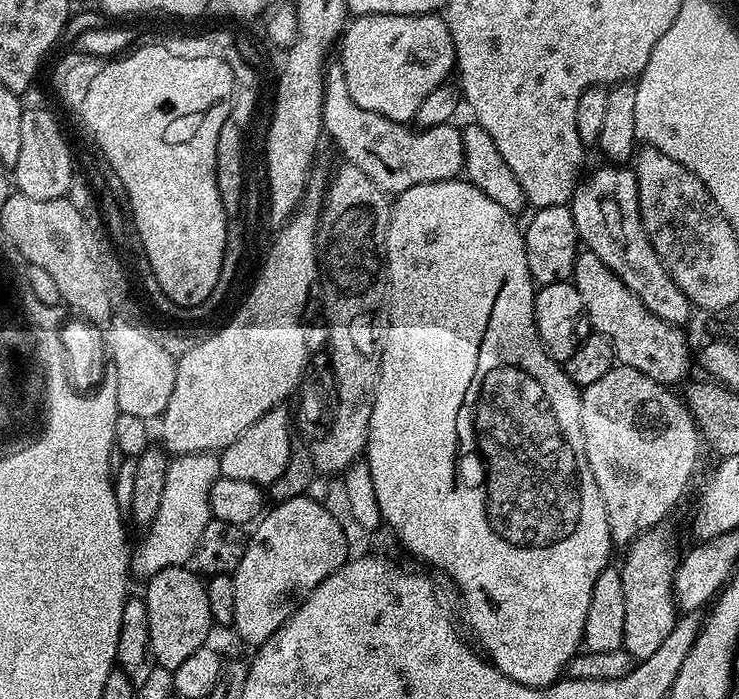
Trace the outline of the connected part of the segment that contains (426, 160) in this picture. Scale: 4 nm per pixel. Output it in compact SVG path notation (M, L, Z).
M332 62L327 65L324 73L324 105L322 106L322 114L324 115L323 131L340 147L340 152L344 155L343 159L349 164L358 166L358 170L362 170L362 174L366 174L366 178L370 178L370 182L374 182L385 194L398 194L402 190L410 190L410 186L418 186L422 182L438 182L439 180L454 180L463 173L464 170L464 133L459 127L455 128L455 123L439 124L433 128L425 128L417 130L408 124L399 124L390 118L386 118L382 114L374 114L370 110L362 110L362 106L358 106L358 102L354 102L354 98L350 98L350 89L346 86L346 74L342 70L342 66L338 62Z

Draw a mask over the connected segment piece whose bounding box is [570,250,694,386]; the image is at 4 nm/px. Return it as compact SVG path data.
M587 250L577 252L570 282L582 294L591 331L610 338L610 346L614 346L614 354L623 367L642 370L646 378L654 378L654 382L665 386L676 386L679 380L689 379L688 367L694 364L694 352L688 349L685 329L650 314L598 254Z

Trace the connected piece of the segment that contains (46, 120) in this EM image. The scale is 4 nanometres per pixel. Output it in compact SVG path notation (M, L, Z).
M32 106L25 107L24 113L22 114L22 150L18 153L18 162L14 169L14 188L15 191L26 194L26 198L38 198L39 200L63 200L67 197L68 187L73 182L74 173L72 173L72 160L74 164L74 156L68 153L68 144L64 141L64 136L60 133L60 124L47 112L44 108L32 108Z

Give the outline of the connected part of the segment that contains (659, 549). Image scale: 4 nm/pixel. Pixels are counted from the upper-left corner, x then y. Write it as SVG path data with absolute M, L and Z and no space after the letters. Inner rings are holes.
M657 526L637 536L627 545L624 564L619 565L620 585L624 595L624 640L622 646L631 654L633 661L648 660L650 654L662 646L666 634L674 630L678 609L673 596L672 584L678 563L676 544L664 526Z

